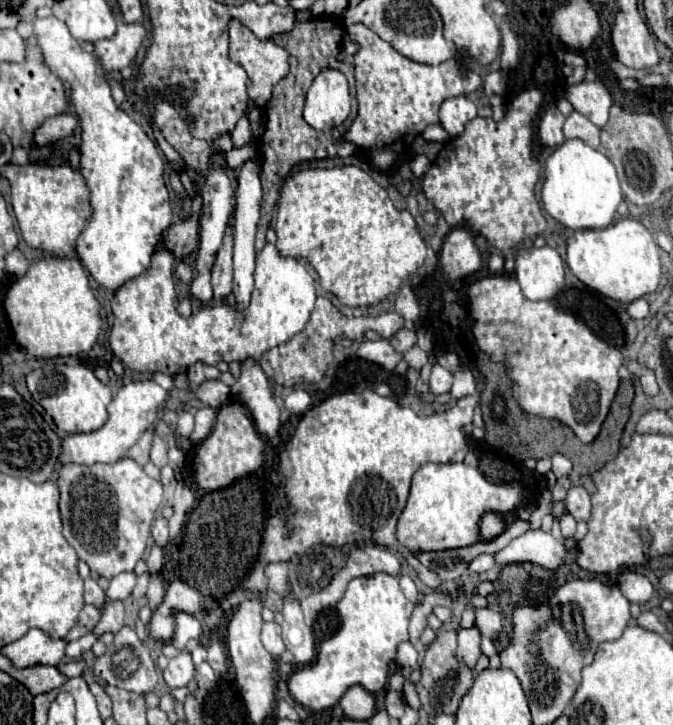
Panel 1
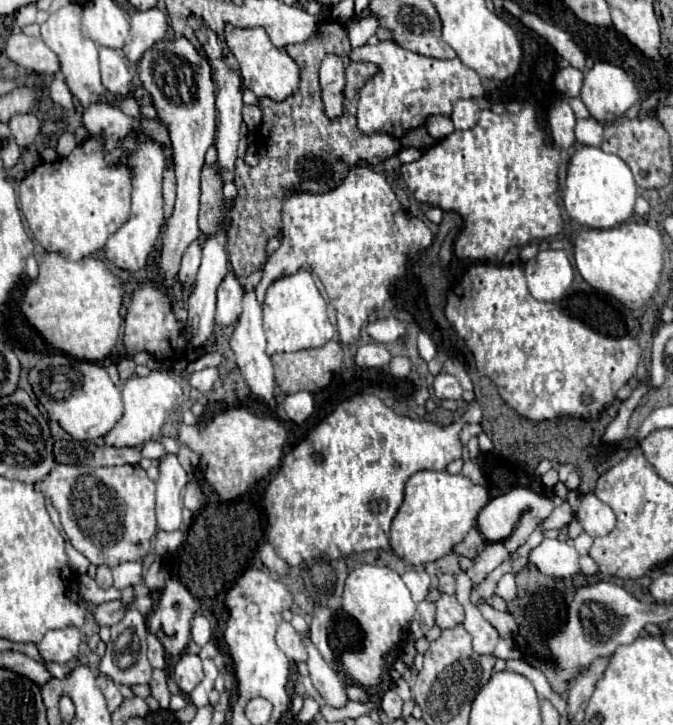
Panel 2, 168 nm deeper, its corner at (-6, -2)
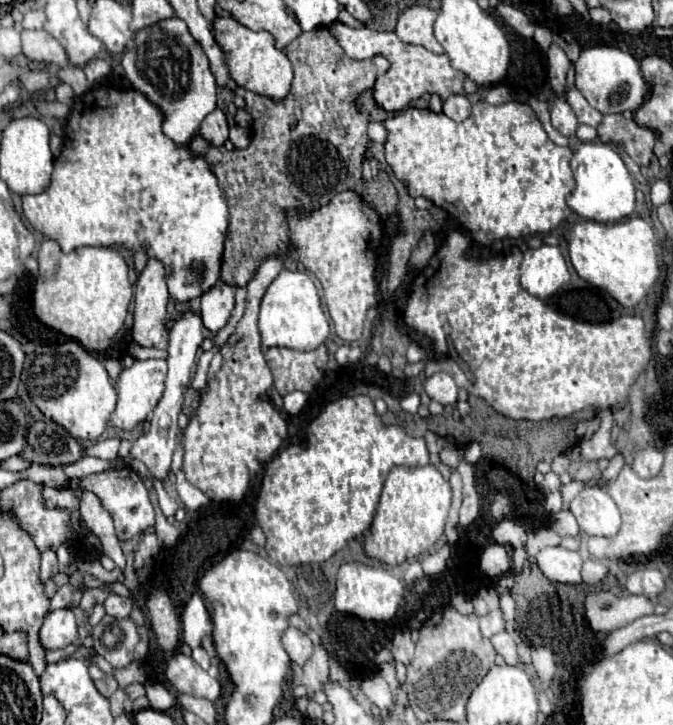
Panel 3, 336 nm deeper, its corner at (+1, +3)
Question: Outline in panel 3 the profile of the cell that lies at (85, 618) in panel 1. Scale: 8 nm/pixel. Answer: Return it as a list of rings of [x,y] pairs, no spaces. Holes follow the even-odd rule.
[[[110,594],[106,600],[104,600],[104,608],[106,608],[106,614],[120,620],[120,618],[126,618],[130,616],[130,610],[132,610],[132,600],[130,598],[124,598],[124,596],[116,596],[116,594]]]

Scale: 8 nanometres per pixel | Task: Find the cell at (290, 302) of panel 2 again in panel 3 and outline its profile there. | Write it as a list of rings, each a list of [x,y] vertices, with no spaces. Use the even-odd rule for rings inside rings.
[[[282,270],[278,278],[268,286],[262,306],[258,330],[262,336],[262,346],[284,346],[294,350],[314,350],[326,342],[330,334],[328,318],[322,312],[318,290],[308,272],[300,270]]]

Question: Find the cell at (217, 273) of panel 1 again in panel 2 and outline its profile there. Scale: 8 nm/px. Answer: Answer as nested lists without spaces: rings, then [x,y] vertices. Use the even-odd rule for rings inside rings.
[[[229,271],[223,279],[223,283],[217,289],[217,315],[215,321],[219,327],[229,327],[233,325],[239,315],[241,315],[241,299],[243,299],[243,287],[239,283],[239,279],[233,275],[233,271]]]

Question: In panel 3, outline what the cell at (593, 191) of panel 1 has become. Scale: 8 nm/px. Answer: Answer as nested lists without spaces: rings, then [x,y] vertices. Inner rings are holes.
[[[584,142],[574,152],[570,160],[570,168],[574,172],[576,188],[566,198],[572,212],[586,220],[594,222],[616,222],[634,212],[634,186],[628,168],[624,166],[620,154],[610,144],[602,142]]]

